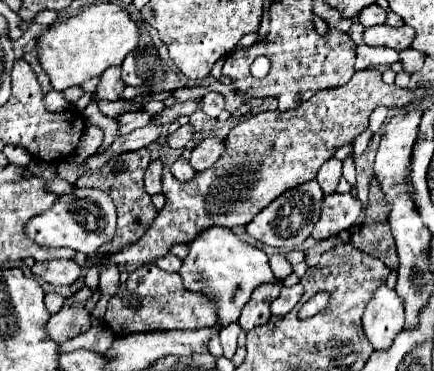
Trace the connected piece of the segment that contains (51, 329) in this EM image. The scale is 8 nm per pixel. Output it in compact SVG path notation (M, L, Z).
M83 286L75 296L71 296L69 304L65 304L57 314L53 314L49 318L49 322L45 324L45 330L47 330L49 338L53 338L53 342L61 344L61 342L89 330L91 314L83 308L83 302L91 294L93 294L93 288Z

